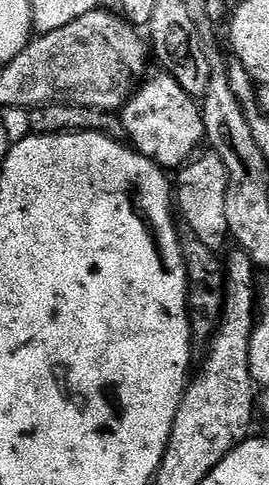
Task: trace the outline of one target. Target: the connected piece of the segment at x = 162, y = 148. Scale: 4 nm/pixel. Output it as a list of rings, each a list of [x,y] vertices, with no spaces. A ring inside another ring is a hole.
[[[159,72],[156,78],[148,77],[125,103],[121,117],[123,130],[127,133],[126,141],[167,172],[178,171],[180,166],[195,157],[205,142],[200,103],[187,94],[185,88],[181,88],[181,84],[177,84],[177,80],[173,80],[167,72]]]

